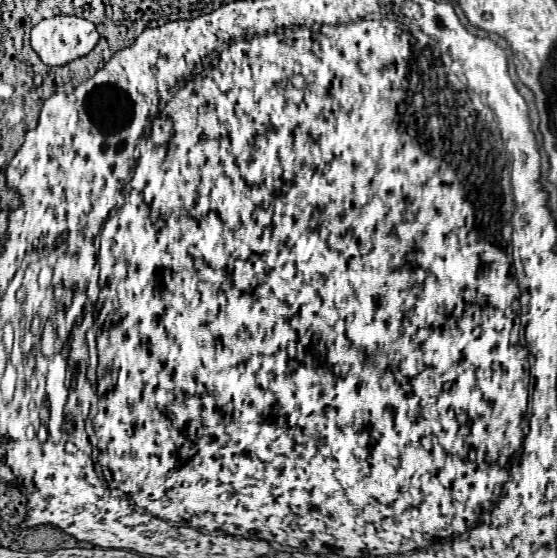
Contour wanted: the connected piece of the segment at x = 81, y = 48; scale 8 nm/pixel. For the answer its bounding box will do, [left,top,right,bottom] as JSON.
[31,16,99,66]

